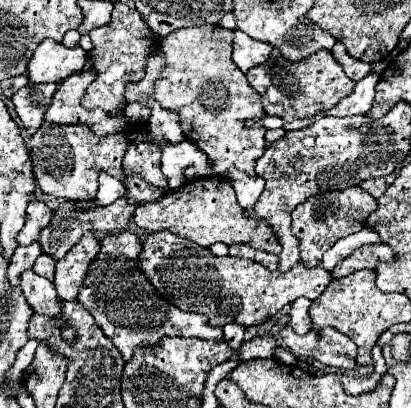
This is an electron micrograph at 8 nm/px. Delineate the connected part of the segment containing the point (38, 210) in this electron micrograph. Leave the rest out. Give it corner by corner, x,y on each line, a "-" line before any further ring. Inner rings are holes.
33,199
27,207
27,221
25,221
25,227
17,235
17,243
19,245
29,245
29,243
37,241
41,229
49,225
51,217
53,217
51,209
43,201

